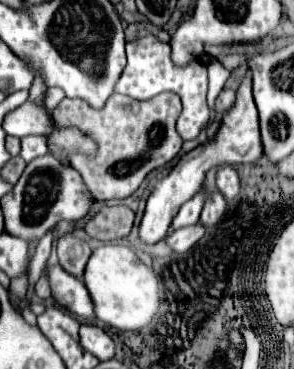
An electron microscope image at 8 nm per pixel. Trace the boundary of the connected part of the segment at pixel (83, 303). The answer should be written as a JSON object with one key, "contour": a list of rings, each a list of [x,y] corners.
{"contour":[[[46,266],[46,272],[50,276],[52,298],[56,300],[58,306],[68,308],[72,314],[82,316],[86,320],[96,318],[94,302],[82,280],[68,274],[62,266]]]}

